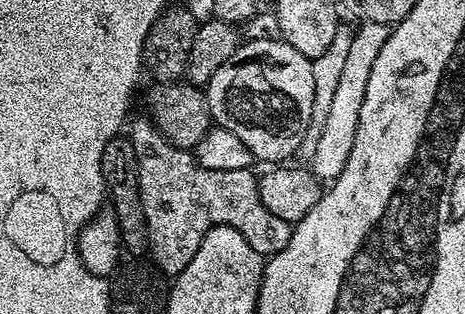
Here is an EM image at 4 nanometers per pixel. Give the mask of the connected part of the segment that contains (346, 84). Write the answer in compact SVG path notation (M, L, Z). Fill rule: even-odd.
M366 21L359 27L361 29L355 30L355 37L351 40L350 52L343 64L343 72L339 76L326 123L323 124L322 135L319 136L310 158L312 174L324 183L331 183L338 175L342 175L342 167L346 167L346 159L350 159L350 147L354 147L354 131L358 131L358 115L362 115L362 99L366 99L370 67L374 67L374 59L378 59L378 51L382 51L382 43L386 43L390 32L389 26L382 23Z

